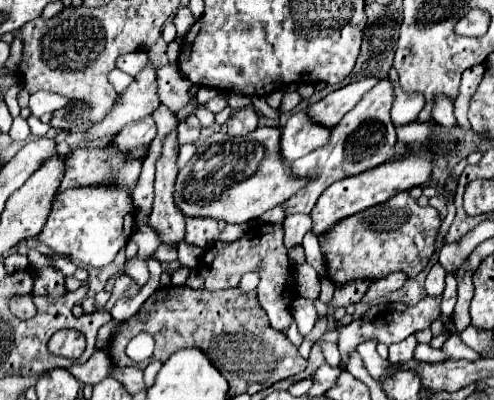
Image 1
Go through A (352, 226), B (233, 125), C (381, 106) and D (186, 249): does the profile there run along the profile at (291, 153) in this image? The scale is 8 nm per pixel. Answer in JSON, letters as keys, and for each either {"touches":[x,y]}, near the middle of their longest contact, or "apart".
{"A":"apart","B":"apart","C":{"touches":[314,149]},"D":"apart"}

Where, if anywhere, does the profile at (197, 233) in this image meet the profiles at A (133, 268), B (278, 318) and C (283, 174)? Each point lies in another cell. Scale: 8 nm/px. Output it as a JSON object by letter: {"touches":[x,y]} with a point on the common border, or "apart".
{"A":"apart","B":{"touches":[211,246]},"C":{"touches":[202,216]}}

